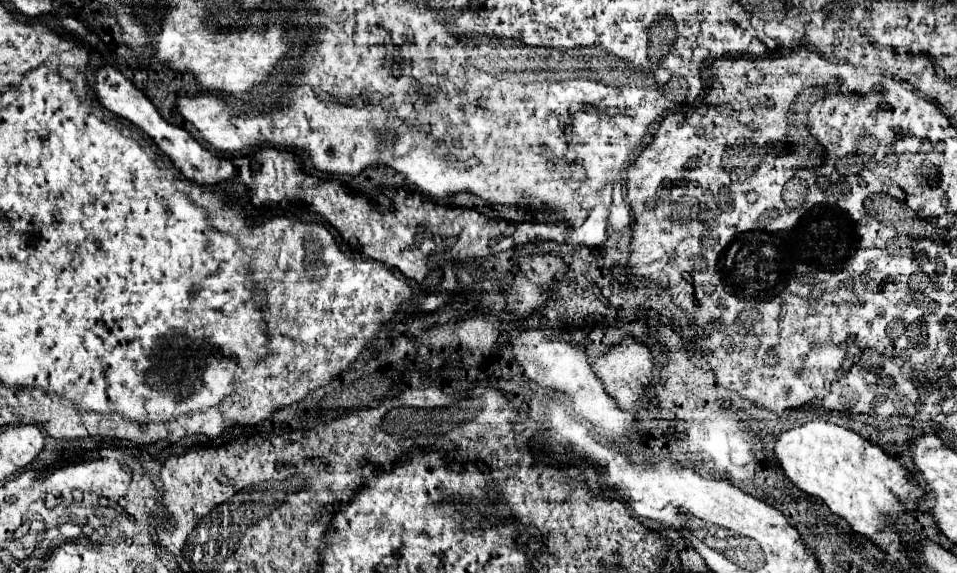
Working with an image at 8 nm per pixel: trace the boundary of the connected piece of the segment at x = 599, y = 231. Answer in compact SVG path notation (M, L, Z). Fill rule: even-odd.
M600 209L592 213L576 231L576 243L574 245L586 245L586 247L604 247L606 245L606 211Z

